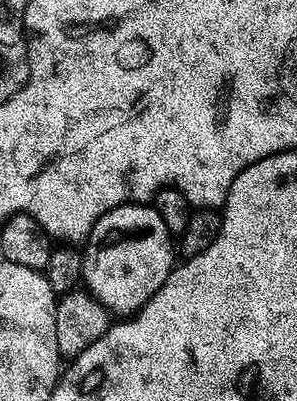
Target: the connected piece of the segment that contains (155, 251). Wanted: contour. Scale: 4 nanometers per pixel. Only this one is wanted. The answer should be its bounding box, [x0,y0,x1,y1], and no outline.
[81,203,176,314]

